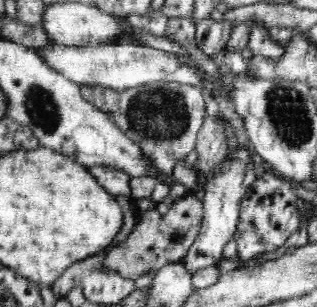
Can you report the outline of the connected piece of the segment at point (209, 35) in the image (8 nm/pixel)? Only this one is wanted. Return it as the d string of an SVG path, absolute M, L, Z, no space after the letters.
M210 16L203 17L196 22L196 39L199 48L202 48L207 55L225 51L231 40L231 30L233 24L228 20L217 22Z

